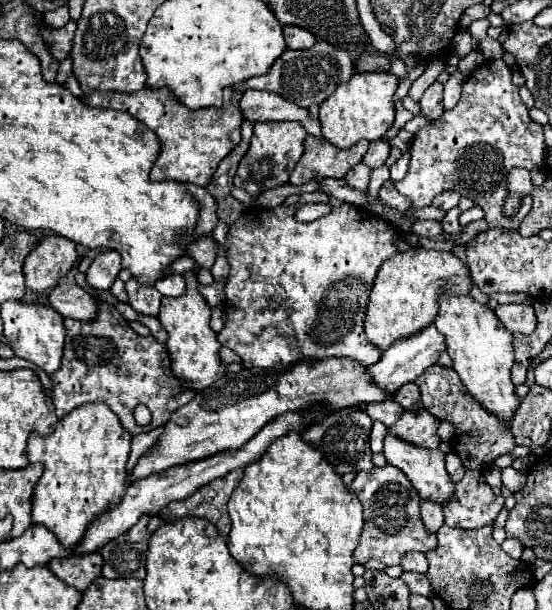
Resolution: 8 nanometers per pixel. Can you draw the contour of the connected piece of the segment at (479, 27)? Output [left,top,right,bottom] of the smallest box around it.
[469,20,487,42]

